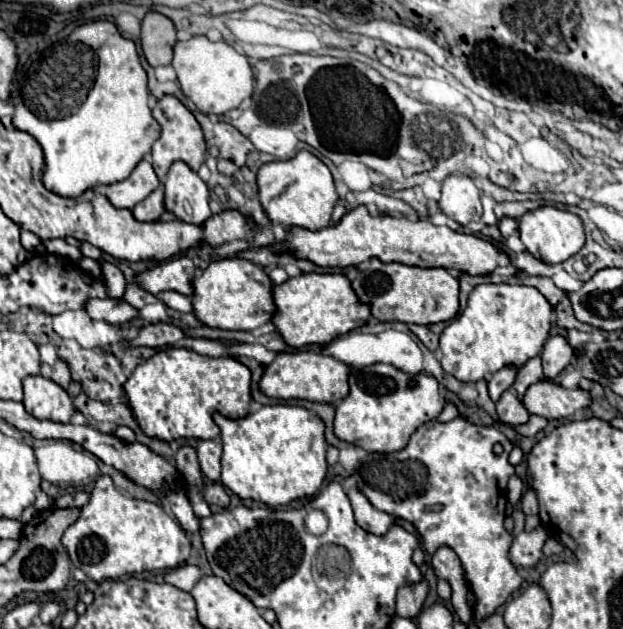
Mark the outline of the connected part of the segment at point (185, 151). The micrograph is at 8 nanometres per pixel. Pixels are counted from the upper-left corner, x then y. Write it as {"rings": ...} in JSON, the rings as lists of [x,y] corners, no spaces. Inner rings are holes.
{"rings":[[[165,95],[163,99],[159,99],[159,103],[153,109],[153,117],[161,123],[161,137],[153,143],[153,169],[159,177],[163,177],[173,161],[185,161],[193,171],[197,171],[203,161],[205,161],[205,137],[201,131],[201,125],[197,123],[197,119],[193,117],[193,113],[173,95]]]}

